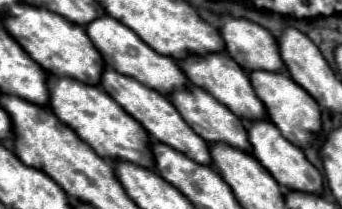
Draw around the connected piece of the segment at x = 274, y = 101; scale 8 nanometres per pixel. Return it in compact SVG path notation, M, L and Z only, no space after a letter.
M253 70L249 72L249 80L251 80L251 86L257 98L265 106L267 118L281 130L281 134L299 148L309 146L313 140L313 134L321 130L321 112L319 112L317 102L297 82L293 82L285 72Z

